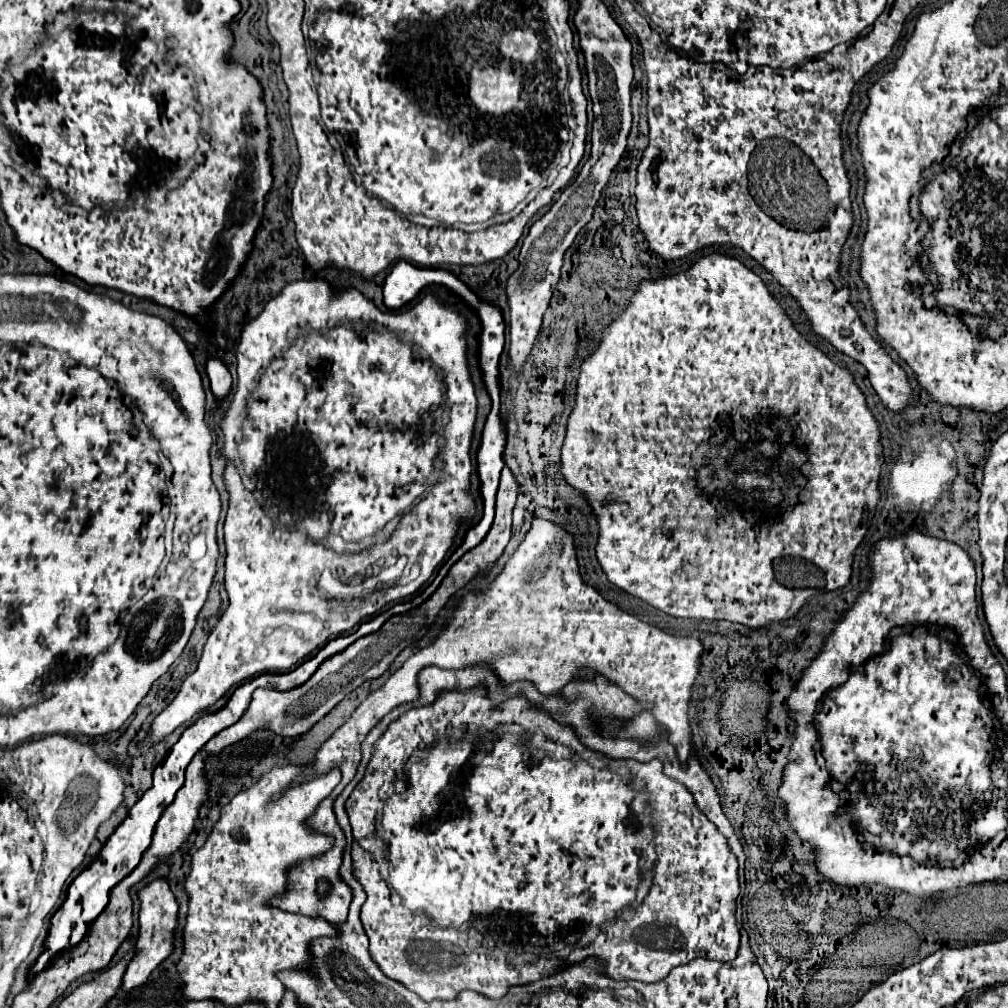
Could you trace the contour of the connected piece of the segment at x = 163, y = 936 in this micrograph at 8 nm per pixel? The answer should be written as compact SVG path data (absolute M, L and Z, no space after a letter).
M155 878L153 882L149 882L145 888L141 888L137 892L137 898L141 902L141 910L139 910L139 938L137 938L137 946L135 946L135 956L131 958L125 976L123 976L123 988L125 992L141 986L147 976L171 954L171 944L173 944L173 928L177 926L177 900L173 896L173 892L169 890L167 878Z

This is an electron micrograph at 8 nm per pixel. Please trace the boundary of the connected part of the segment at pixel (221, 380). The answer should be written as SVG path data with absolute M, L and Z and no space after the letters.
M209 358L207 374L209 374L211 390L213 390L215 398L217 398L217 402L225 400L229 396L229 392L231 392L231 382L233 382L227 366L221 360L217 360L217 358Z

